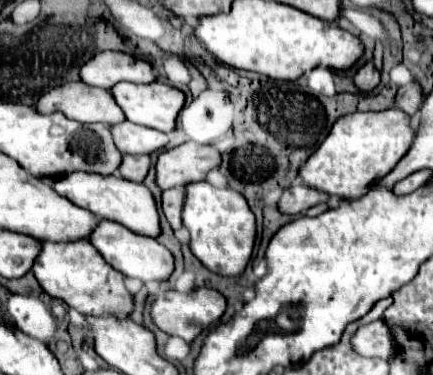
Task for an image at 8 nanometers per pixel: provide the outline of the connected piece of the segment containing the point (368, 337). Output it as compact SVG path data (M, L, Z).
M378 319L358 329L358 333L354 335L354 349L360 355L390 359L396 353L396 343L394 337L390 335L388 325L382 319Z

